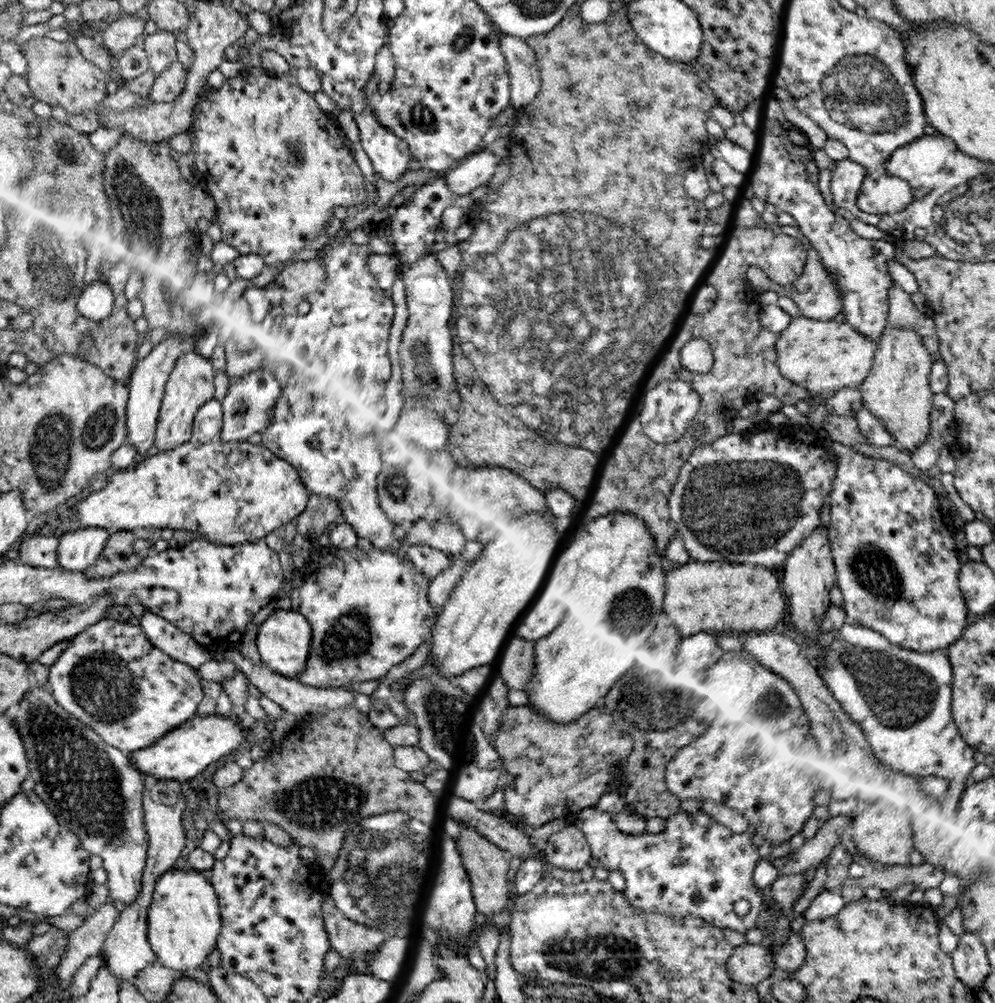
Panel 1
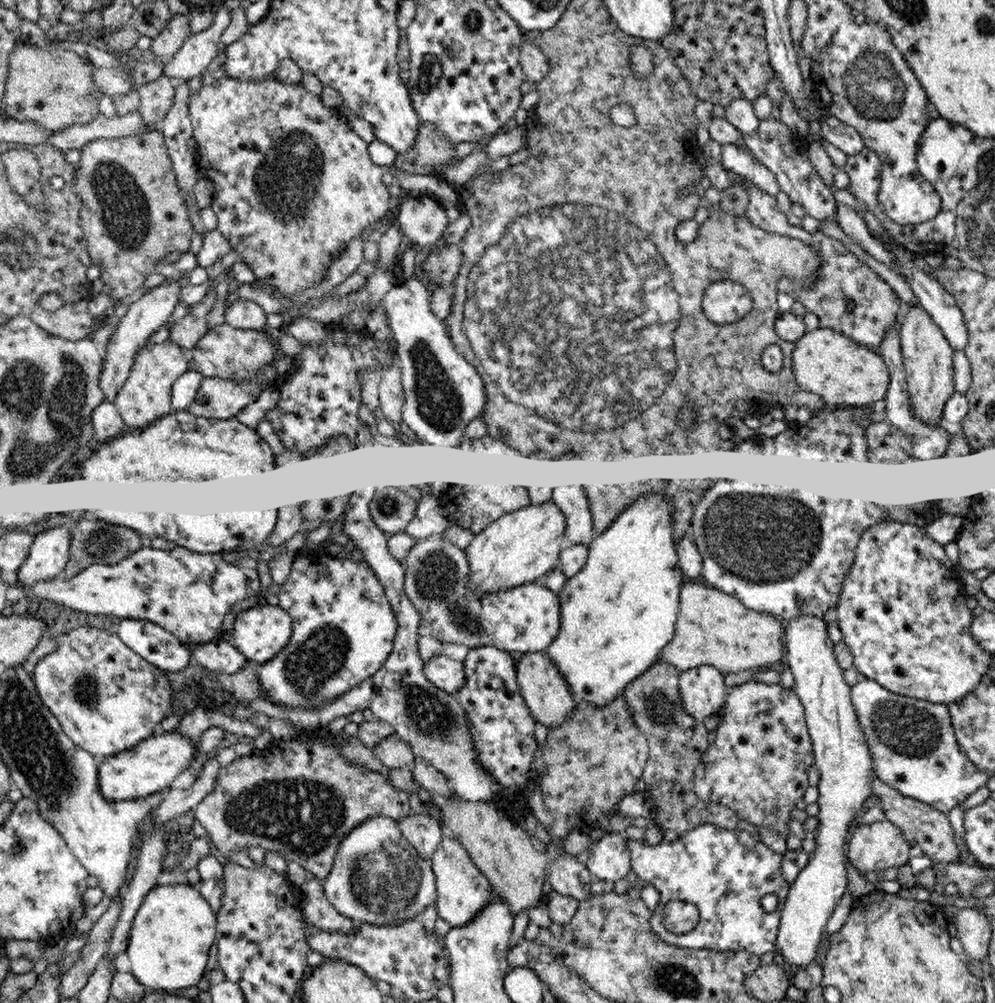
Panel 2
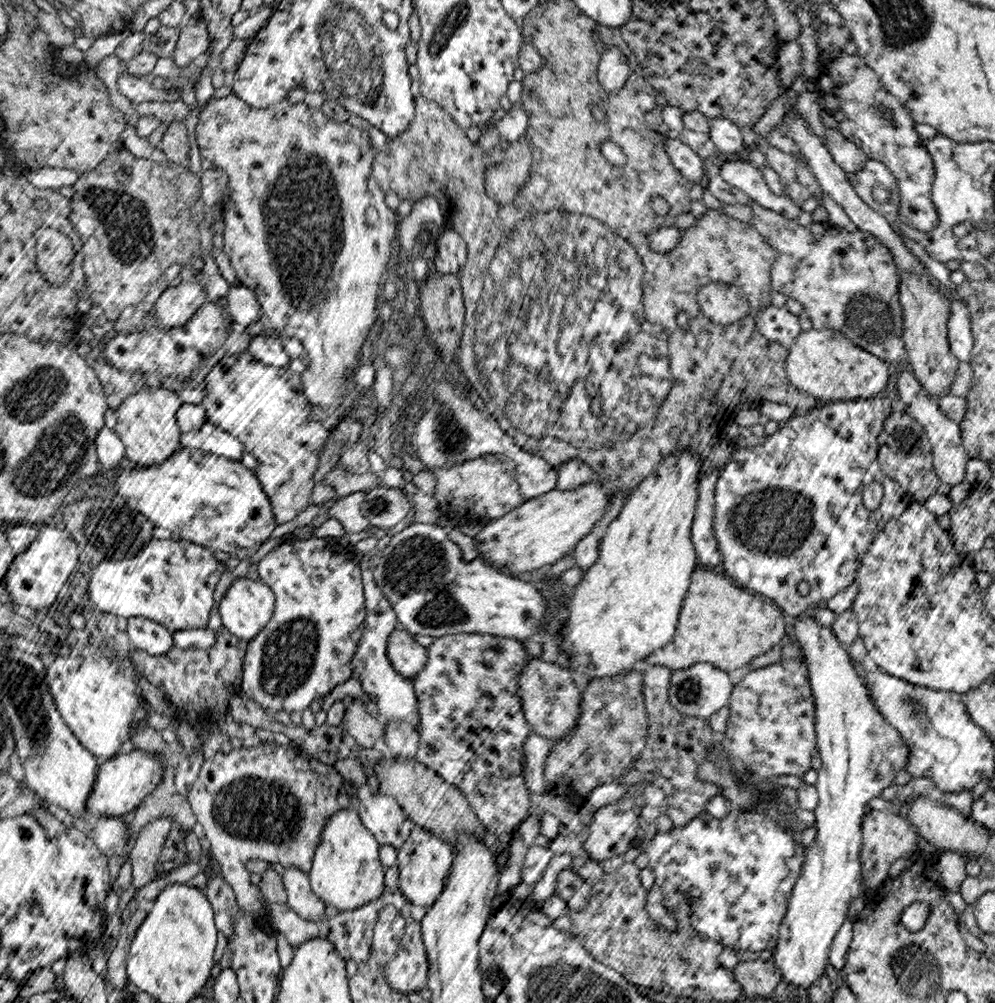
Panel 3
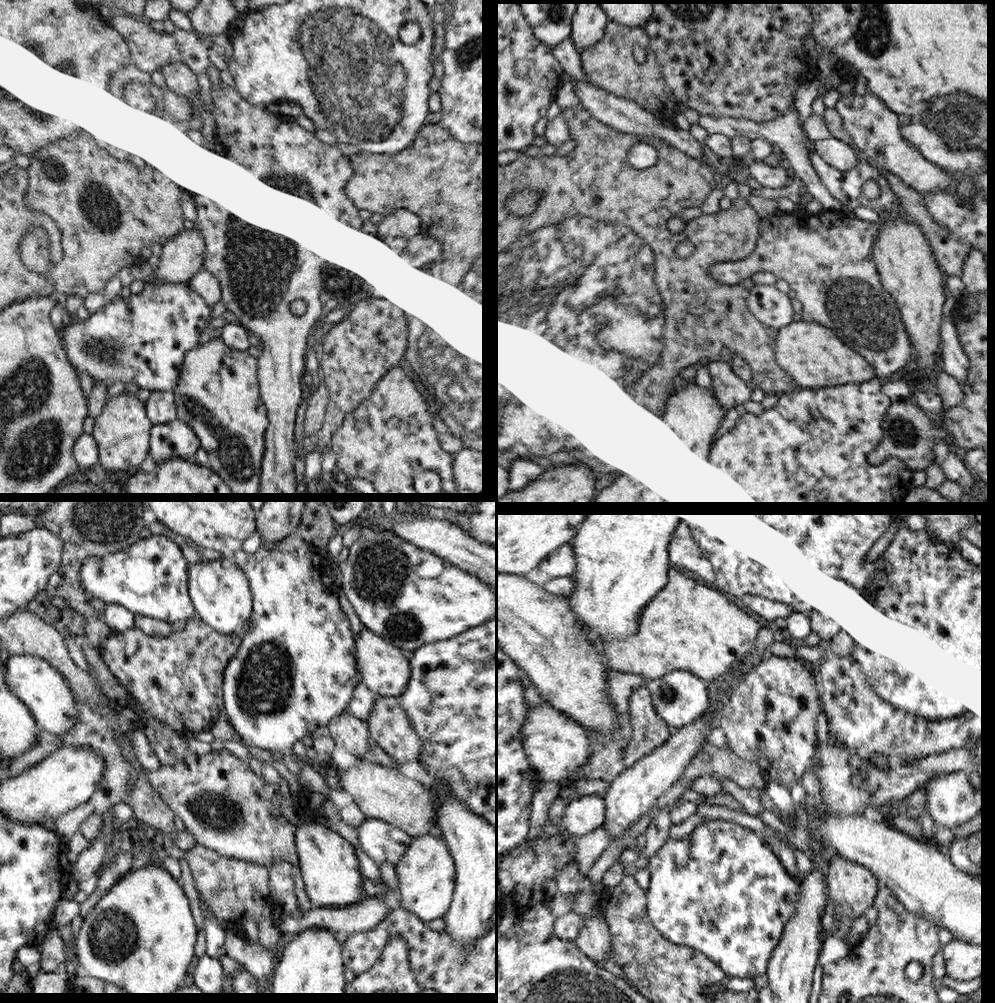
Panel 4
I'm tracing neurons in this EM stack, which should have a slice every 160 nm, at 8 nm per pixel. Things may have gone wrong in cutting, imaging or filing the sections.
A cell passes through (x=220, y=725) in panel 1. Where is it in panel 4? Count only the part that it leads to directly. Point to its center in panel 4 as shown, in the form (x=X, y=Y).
(x=68, y=779)

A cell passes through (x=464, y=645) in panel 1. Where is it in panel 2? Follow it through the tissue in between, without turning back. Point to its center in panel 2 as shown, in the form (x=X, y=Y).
(x=522, y=547)

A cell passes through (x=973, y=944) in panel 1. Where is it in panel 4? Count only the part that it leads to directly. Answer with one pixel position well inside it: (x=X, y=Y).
(x=963, y=961)

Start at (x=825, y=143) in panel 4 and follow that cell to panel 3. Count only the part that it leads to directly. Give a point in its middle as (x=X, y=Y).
(x=848, y=156)

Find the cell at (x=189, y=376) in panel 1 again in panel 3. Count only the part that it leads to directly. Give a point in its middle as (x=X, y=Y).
(x=147, y=425)

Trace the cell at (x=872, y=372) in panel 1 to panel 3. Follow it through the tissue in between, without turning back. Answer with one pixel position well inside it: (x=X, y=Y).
(x=927, y=311)

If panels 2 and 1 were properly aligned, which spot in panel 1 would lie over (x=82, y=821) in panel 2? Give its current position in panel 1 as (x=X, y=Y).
(x=96, y=808)

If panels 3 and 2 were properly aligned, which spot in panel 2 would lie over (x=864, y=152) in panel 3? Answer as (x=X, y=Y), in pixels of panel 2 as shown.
(x=859, y=134)

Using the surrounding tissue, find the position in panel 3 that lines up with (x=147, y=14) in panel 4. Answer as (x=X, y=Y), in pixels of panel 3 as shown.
(x=163, y=67)

